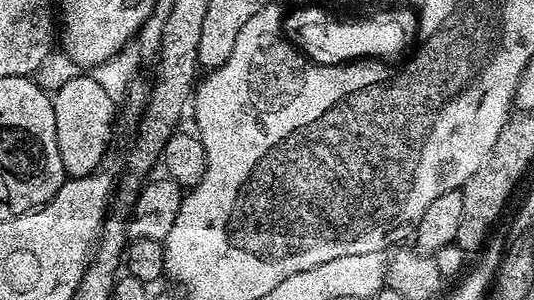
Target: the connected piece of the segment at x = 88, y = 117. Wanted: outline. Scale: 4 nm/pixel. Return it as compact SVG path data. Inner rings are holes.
M78 73L53 92L52 102L56 113L56 141L60 149L60 161L67 176L75 179L99 170L103 166L102 158L110 147L110 138L114 135L114 100L96 85L90 73Z

